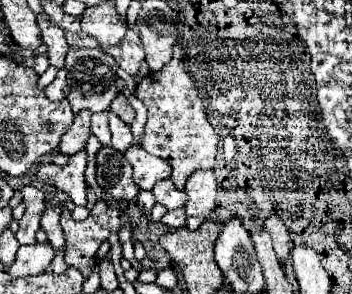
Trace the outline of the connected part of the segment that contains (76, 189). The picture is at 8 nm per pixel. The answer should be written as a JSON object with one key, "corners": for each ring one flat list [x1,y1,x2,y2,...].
{"corners":[[80,151,69,159,64,167,55,163,39,163,33,179,39,181,43,187,53,187,57,191,65,191,69,201,75,205,85,205,87,197,87,183,83,179,87,165,87,153]]}

